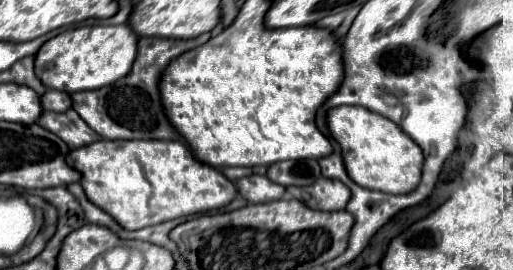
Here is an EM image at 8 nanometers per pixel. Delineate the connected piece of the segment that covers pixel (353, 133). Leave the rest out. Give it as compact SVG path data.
M335 107L327 111L327 129L341 147L347 175L365 189L383 193L409 193L419 185L423 151L393 121L365 107Z

